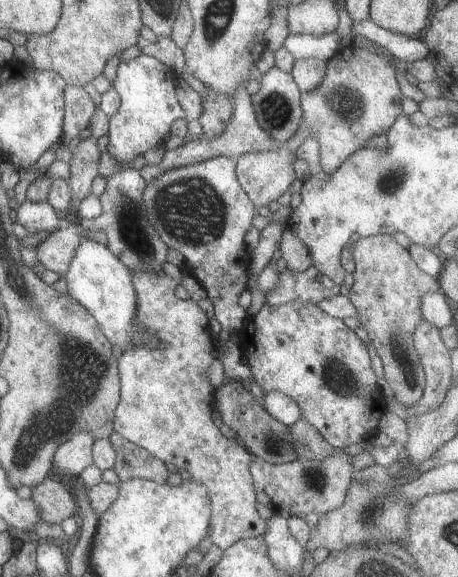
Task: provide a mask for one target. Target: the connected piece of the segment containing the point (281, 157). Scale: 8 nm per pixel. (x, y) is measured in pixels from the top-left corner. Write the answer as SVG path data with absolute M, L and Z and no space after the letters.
M281 147L268 152L251 152L240 155L234 159L236 162L236 174L243 191L249 196L251 203L257 211L260 207L268 206L271 201L277 201L283 193L288 191L289 185L296 177L293 163L298 159L295 149Z

